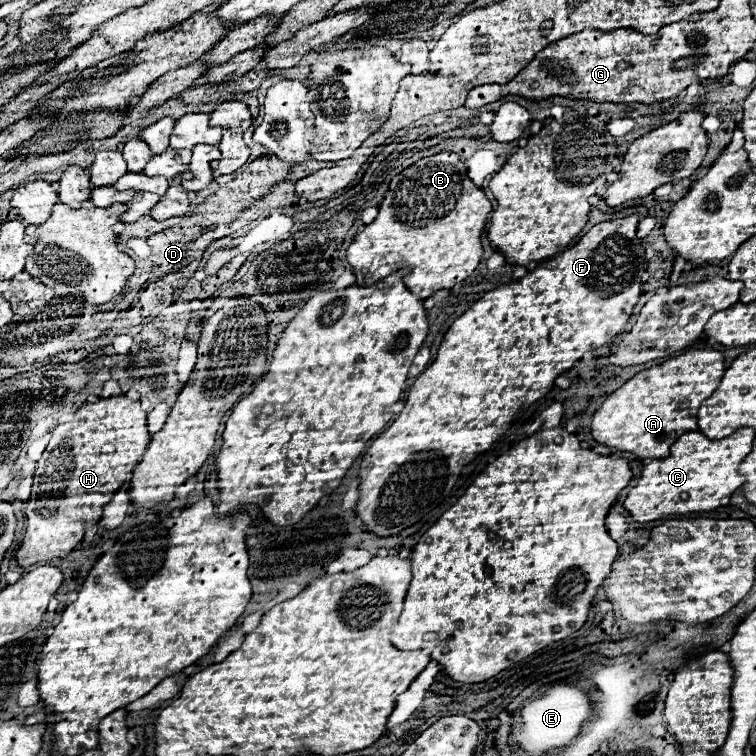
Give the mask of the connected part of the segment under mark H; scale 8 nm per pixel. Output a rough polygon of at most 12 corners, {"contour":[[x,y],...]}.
{"contour":[[121,394],[53,428],[25,508],[103,508],[151,436]]}

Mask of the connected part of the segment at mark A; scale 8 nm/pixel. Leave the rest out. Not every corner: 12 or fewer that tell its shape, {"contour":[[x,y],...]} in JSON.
{"contour":[[689,348],[607,396],[591,436],[669,456],[725,372]]}

